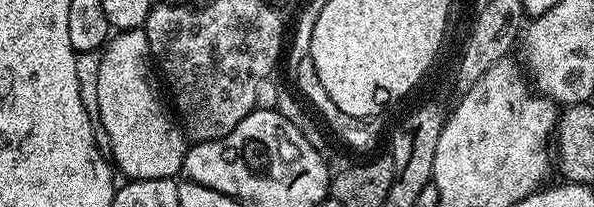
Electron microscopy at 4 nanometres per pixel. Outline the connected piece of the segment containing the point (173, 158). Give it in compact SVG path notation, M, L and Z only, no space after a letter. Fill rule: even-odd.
M124 29L122 31L116 32L114 36L108 40L105 48L102 50L101 56L99 58L101 63L101 71L97 71L97 99L94 101L94 108L97 110L97 121L101 126L103 124L103 129L107 132L107 141L111 144L111 153L109 149L109 157L113 162L114 168L119 169L124 173L124 178L140 181L141 179L165 179L166 177L175 179L178 178L181 167L183 166L183 160L187 154L189 148L189 142L176 118L172 116L169 112L168 106L165 104L163 106L163 101L159 98L159 89L155 86L155 81L151 78L151 65L153 69L153 58L151 55L151 48L149 47L149 39L147 38L146 32L143 29Z

